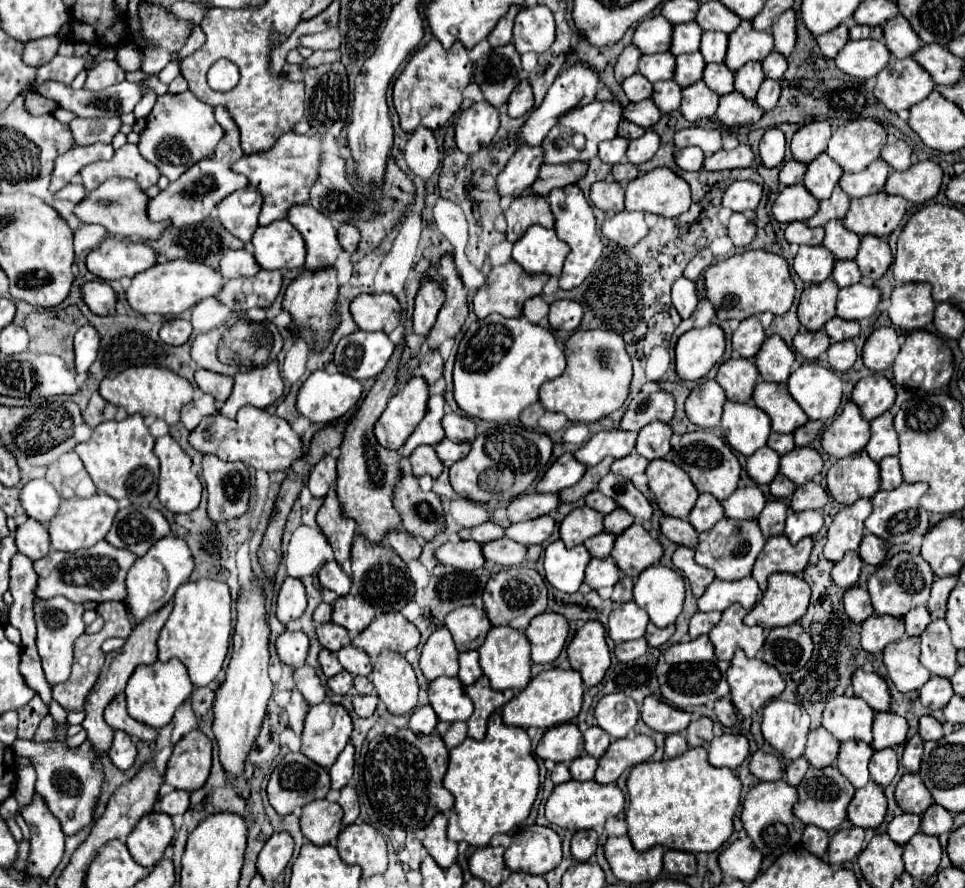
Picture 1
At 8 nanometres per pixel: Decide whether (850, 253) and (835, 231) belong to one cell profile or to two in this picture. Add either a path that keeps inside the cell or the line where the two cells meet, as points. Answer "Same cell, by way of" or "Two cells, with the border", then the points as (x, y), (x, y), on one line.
Same cell, by way of (842, 249)

